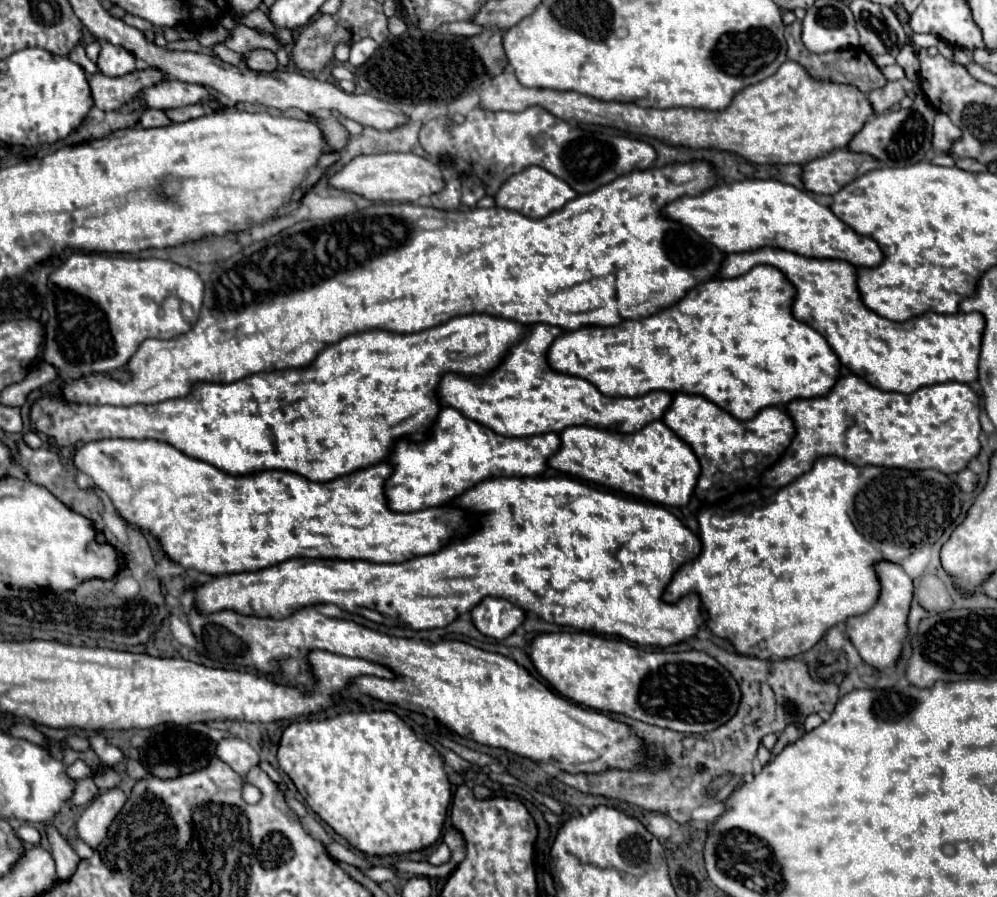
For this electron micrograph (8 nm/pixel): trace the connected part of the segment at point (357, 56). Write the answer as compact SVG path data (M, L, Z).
M363 38L363 40L355 42L355 44L351 44L351 58L349 58L349 62L355 68L359 68L361 64L365 64L373 56L375 50L377 50L377 44L371 38Z

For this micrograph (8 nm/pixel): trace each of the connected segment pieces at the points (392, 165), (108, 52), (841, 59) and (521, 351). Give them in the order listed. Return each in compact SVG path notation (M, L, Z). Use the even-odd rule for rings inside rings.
M413 152L357 156L343 170L331 176L329 184L353 194L361 194L367 200L383 200L383 202L417 202L421 196L431 196L445 188L439 164Z
M103 42L97 66L105 76L123 76L135 70L135 54L111 42Z
M793 22L785 28L785 40L787 40L787 58L793 62L799 62L801 66L805 66L809 70L811 76L817 78L825 78L825 80L833 80L833 82L849 82L853 86L857 86L859 90L863 90L865 94L869 94L875 88L881 88L887 78L883 76L881 68L875 64L875 60L863 50L863 48L847 48L847 50L839 50L839 52L823 52L823 54L815 54L815 52L807 52L805 44L801 42L801 22ZM851 74L851 80L849 80Z
M533 324L529 328L529 334L515 348L511 348L509 356L487 378L465 378L459 374L445 374L439 384L441 404L459 408L459 412L463 412L467 418L479 420L479 424L489 426L501 436L517 436L517 438L545 434L545 432L563 432L563 428L569 428L571 424L591 424L595 428L607 428L607 432L639 432L639 428L663 418L663 412L667 412L673 400L671 392L649 392L639 398L609 398L601 394L593 384L581 384L577 376L555 372L547 362L547 352L551 342L559 334L563 334L559 326Z

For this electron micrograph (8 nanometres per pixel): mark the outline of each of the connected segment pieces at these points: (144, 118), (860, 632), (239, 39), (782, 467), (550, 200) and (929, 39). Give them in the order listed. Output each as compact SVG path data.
M147 108L147 110L141 114L139 124L141 124L143 128L155 128L155 126L167 126L167 124L171 124L171 120L163 114L163 110Z
M879 562L877 574L881 582L881 596L877 604L869 612L849 618L845 624L847 624L847 638L853 642L863 662L873 666L875 670L885 670L893 668L903 652L903 642L909 632L907 616L913 600L913 582L903 572L903 568L893 562Z
M237 26L231 30L231 36L227 36L227 40L223 42L229 50L233 52L239 52L239 54L247 54L249 50L253 48L267 48L267 50L273 50L277 52L277 42L269 36L263 36L259 34L257 30L253 28L247 28L247 26Z
M855 374L843 376L827 396L787 404L797 434L773 468L773 484L777 488L787 486L809 472L817 456L841 456L855 466L933 468L943 474L957 474L981 450L979 400L979 394L969 384L959 382L923 386L911 394L901 394L879 390Z
M529 166L525 168L523 172L511 176L501 188L499 192L495 194L495 202L497 206L501 208L507 208L507 210L515 210L515 212L521 212L529 218L543 218L543 216L549 216L551 212L557 212L559 208L563 208L563 204L567 200L573 200L577 196L577 192L565 182L565 180L559 180L557 176L553 176L551 172L547 172L545 168L539 168L539 166Z
M913 34L911 42L915 48L929 48L929 46L935 46L939 42L939 38L933 34Z

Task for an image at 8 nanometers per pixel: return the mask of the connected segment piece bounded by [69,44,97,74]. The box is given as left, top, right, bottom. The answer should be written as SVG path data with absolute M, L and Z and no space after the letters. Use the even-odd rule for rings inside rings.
M77 44L77 46L71 50L69 60L75 62L75 64L79 64L79 66L85 70L85 74L95 74L95 72L97 72L97 66L85 56L85 48L83 48L81 44Z

